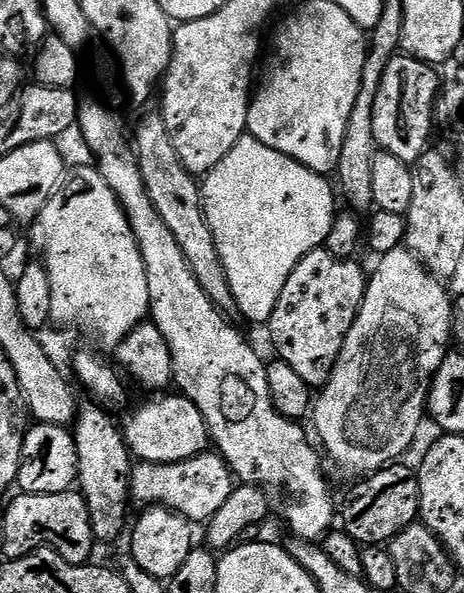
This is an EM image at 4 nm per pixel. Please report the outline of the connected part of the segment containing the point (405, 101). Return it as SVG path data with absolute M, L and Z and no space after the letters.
M398 56L387 64L375 96L375 140L380 149L410 164L416 164L430 149L429 133L433 130L435 103L439 98L437 73L429 63L408 56Z

